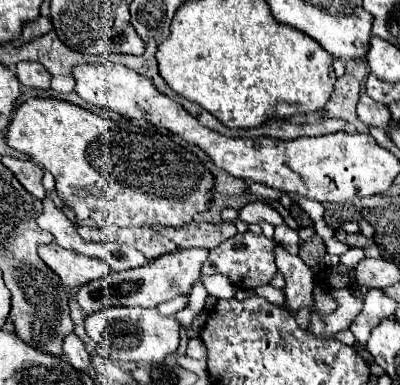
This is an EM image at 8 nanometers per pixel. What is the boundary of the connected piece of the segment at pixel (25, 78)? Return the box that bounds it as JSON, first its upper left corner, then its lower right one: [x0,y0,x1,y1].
[17,62,51,90]

